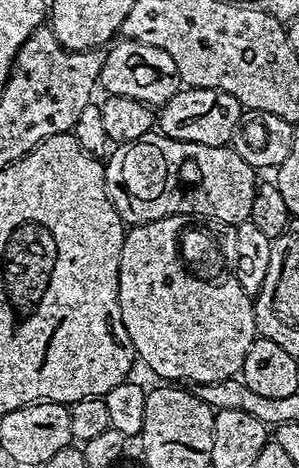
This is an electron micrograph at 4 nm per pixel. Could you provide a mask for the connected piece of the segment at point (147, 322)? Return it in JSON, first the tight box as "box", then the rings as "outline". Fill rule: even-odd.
{"box":[118,215,258,385],"outline":[[[175,215],[133,226],[125,234],[118,273],[122,325],[126,325],[126,333],[130,333],[139,362],[145,363],[160,378],[157,380],[175,381],[180,385],[221,383],[223,379],[241,374],[246,353],[250,353],[250,345],[258,337],[254,303],[240,283],[204,287],[203,282],[192,283],[192,279],[180,271],[180,263],[176,263],[176,238],[185,226],[185,216]]]}

